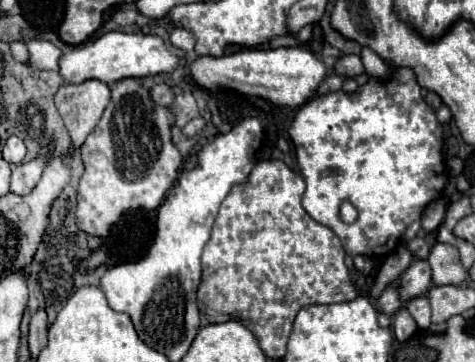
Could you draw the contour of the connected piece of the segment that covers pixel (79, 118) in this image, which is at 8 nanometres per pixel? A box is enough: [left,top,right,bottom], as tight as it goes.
[55,80,111,148]

